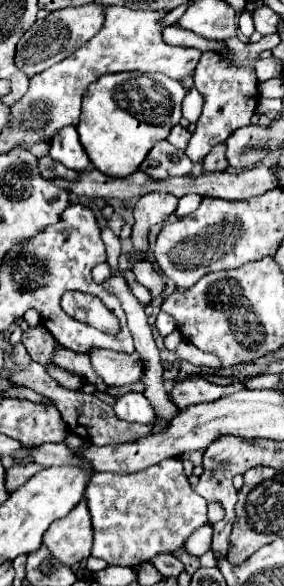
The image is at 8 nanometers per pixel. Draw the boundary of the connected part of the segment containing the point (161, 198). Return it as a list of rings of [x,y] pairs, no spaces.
[[[148,193],[138,199],[138,203],[134,205],[136,223],[132,227],[134,251],[138,255],[146,257],[146,253],[148,253],[146,239],[148,239],[152,225],[164,223],[166,217],[176,211],[176,205],[178,205],[178,199],[168,193]]]

